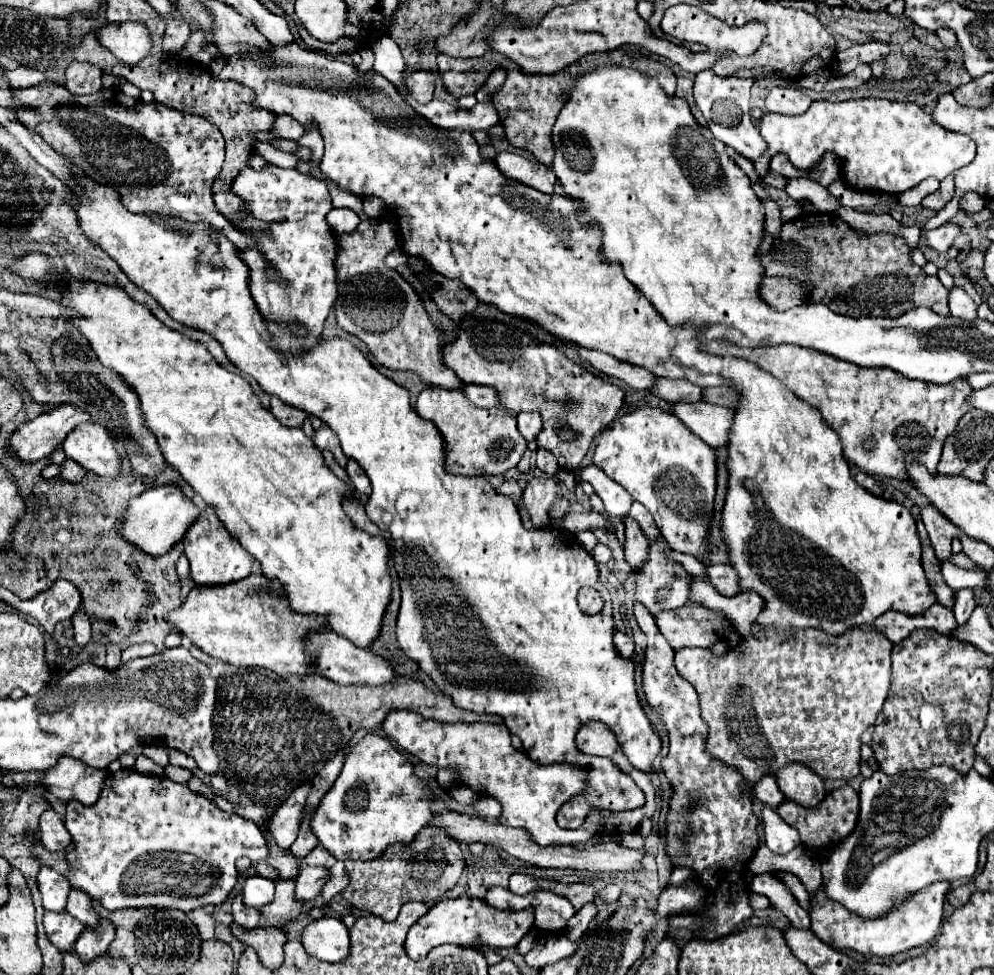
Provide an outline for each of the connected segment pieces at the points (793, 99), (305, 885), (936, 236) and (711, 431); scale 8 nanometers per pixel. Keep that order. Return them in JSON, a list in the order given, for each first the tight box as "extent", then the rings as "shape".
[{"extent":[766,87,812,115],"shape":[[[774,87],[766,95],[766,111],[778,115],[802,115],[808,111],[812,99],[796,87]]]},{"extent":[296,865,326,901],"shape":[[[298,865],[298,877],[296,877],[296,901],[312,901],[320,895],[322,885],[326,883],[326,869],[316,867],[316,865]]]},{"extent":[926,223,960,253],"shape":[[[946,223],[938,229],[932,229],[932,231],[926,231],[926,245],[936,251],[936,253],[946,253],[950,247],[952,247],[952,241],[954,237],[960,233],[960,227],[958,225],[952,225],[952,223]]]},{"extent":[674,401,734,447],"shape":[[[706,401],[674,405],[674,415],[682,419],[690,431],[700,435],[712,447],[726,447],[730,439],[730,427],[734,419],[734,409],[712,405]]]}]

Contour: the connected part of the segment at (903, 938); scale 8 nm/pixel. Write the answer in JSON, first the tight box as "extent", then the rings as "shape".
{"extent":[810,881,950,957],"shape":[[[938,881],[938,885],[930,885],[930,889],[922,889],[922,893],[914,897],[914,901],[906,901],[902,909],[894,909],[890,917],[878,917],[878,921],[862,921],[854,917],[854,913],[846,913],[842,905],[834,905],[834,901],[826,901],[826,897],[822,897],[822,891],[818,891],[818,895],[812,897],[812,913],[810,913],[812,931],[824,943],[832,943],[832,947],[836,949],[854,949],[862,955],[890,957],[934,939],[942,923],[942,905],[948,889],[950,883]]]}

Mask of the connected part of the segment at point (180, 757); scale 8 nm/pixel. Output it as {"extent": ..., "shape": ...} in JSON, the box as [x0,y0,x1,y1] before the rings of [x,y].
{"extent":[168,749,196,771],"shape":[[[170,749],[170,751],[168,751],[168,757],[170,757],[170,765],[176,765],[176,767],[184,767],[184,769],[190,769],[190,771],[196,767],[196,761],[194,761],[190,755],[182,753],[182,751]]]}

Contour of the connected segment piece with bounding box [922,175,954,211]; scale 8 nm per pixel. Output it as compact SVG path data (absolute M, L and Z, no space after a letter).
M948 175L940 183L940 189L938 191L934 191L934 193L930 193L930 195L926 195L922 199L922 207L930 207L934 211L940 211L952 197L954 197L954 177Z

